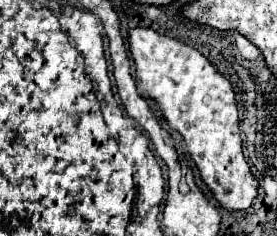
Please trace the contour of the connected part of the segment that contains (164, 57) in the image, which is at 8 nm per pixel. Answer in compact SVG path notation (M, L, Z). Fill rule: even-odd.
M143 27L131 29L129 43L131 43L133 59L135 59L135 75L141 83L141 89L145 91L145 95L149 95L159 105L169 127L173 127L175 131L179 131L183 135L187 151L191 153L191 157L201 173L201 179L211 189L217 203L227 211L249 209L257 195L259 185L257 185L257 179L251 175L251 169L241 153L239 117L237 117L237 103L235 103L235 93L233 93L231 83L223 75L219 75L215 71L215 67L197 49L193 49L173 37L159 35L153 29L143 29ZM183 103L189 105L189 111L185 111L185 113L179 109Z

